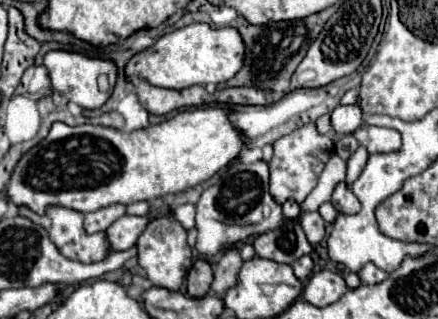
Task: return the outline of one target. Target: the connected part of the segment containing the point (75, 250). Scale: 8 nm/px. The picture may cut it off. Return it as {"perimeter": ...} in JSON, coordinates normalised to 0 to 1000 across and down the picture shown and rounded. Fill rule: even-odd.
{"perimeter":[[[116,646],[98,677],[71,665],[66,652],[48,652],[43,665],[53,677],[62,677],[71,696],[94,702],[112,727],[116,759],[158,815],[226,821],[249,796],[235,727],[199,734],[189,721],[185,665],[171,665],[158,652],[135,652],[135,646]]]}

